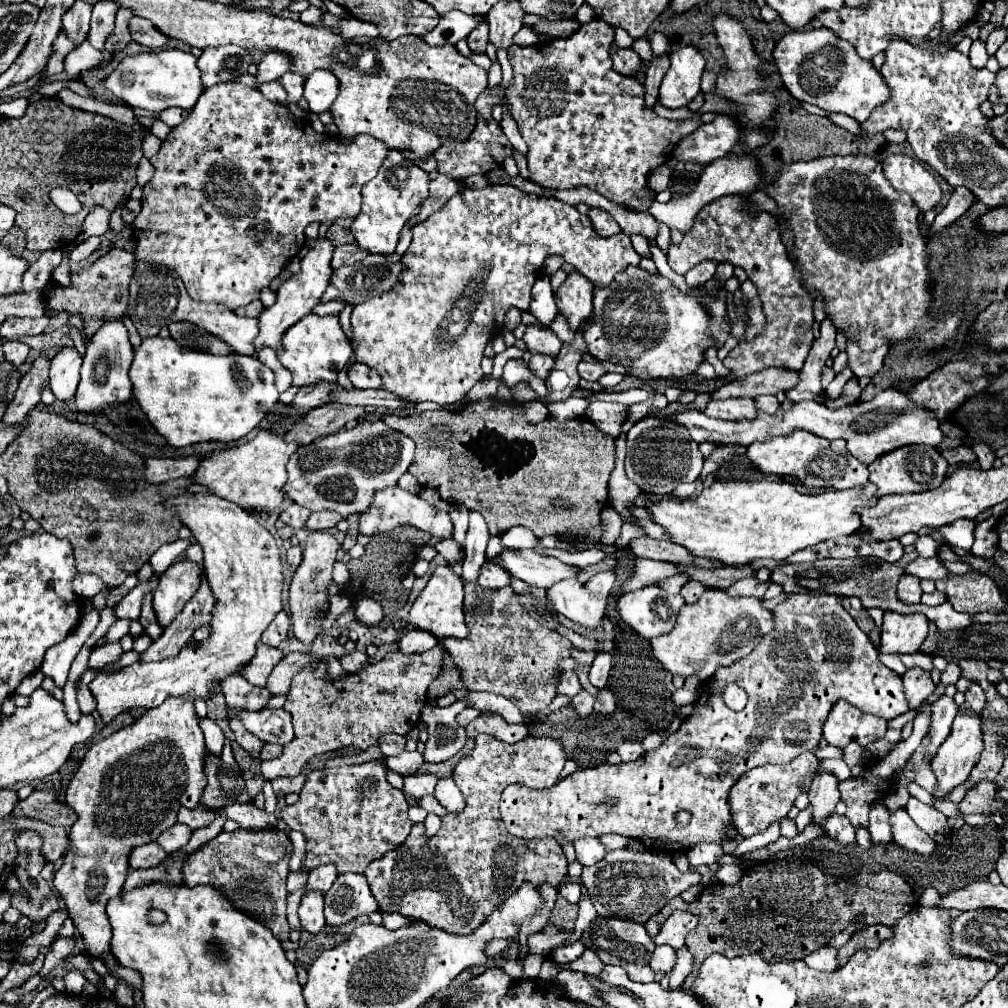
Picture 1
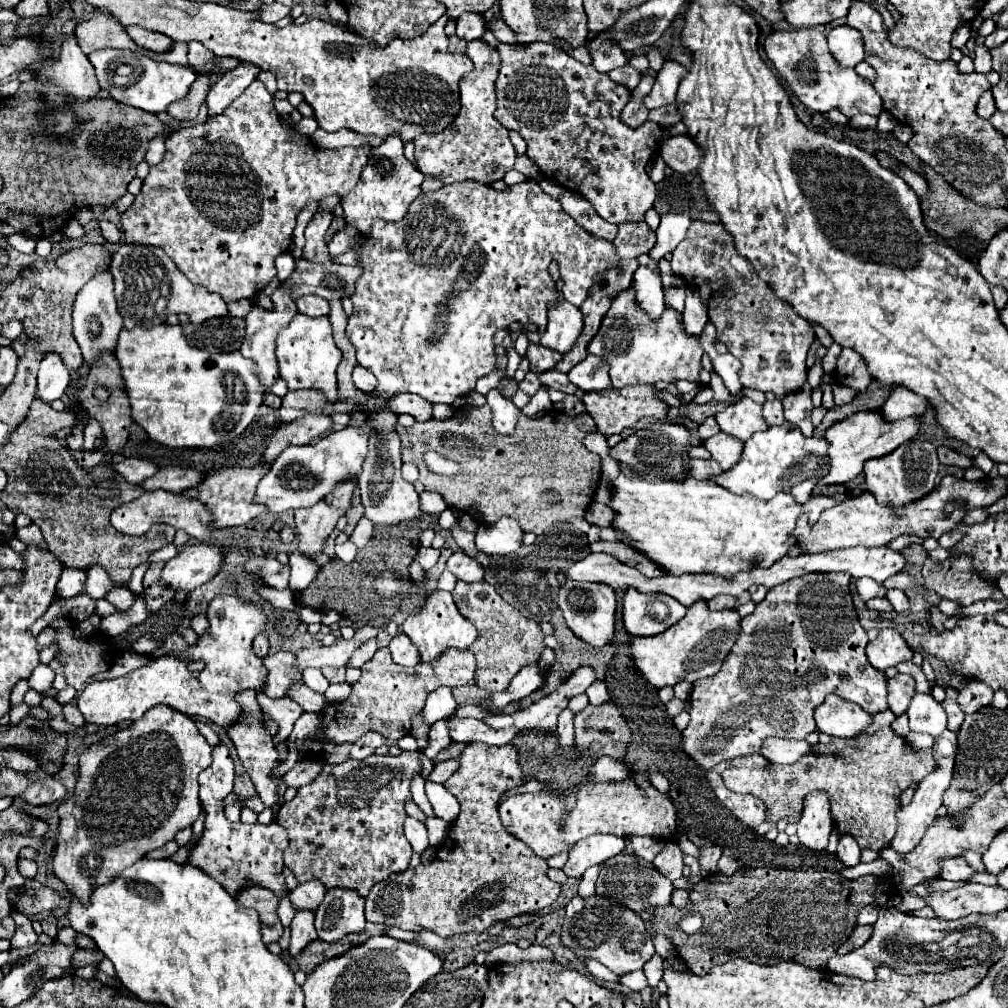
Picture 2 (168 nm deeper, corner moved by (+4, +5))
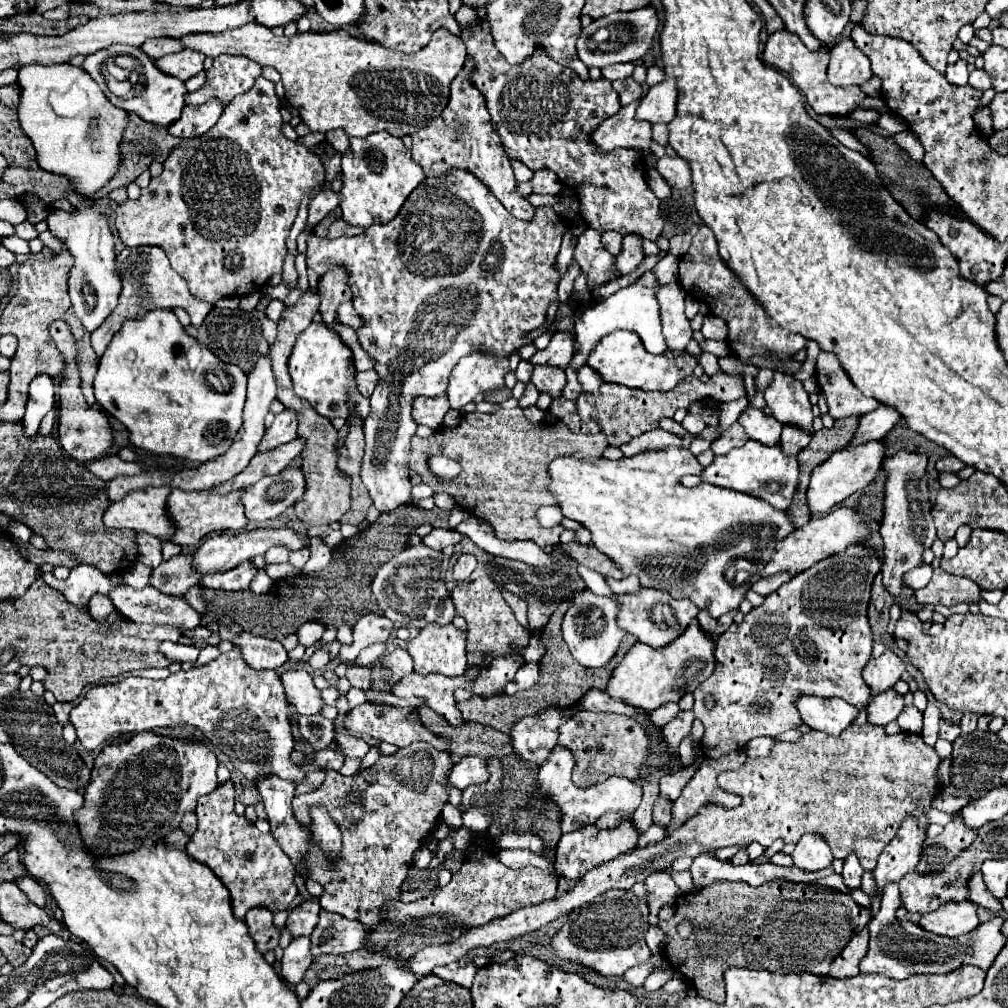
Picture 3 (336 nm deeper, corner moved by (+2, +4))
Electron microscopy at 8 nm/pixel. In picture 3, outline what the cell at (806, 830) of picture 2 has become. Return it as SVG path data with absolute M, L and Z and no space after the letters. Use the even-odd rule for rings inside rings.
M821 834L801 836L791 858L793 858L793 864L801 870L821 870L821 868L831 866L833 862L829 844L825 838L821 838Z

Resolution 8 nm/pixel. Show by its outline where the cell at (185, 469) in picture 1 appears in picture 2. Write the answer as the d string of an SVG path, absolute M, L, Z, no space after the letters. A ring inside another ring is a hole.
M123 459L121 463L111 463L111 467L115 467L115 471L119 471L119 475L127 481L127 483L141 483L143 479L151 477L157 471L157 465L145 459Z

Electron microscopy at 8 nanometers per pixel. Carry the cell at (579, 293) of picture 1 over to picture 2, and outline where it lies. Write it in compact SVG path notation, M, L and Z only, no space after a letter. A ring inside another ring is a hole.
M561 299L549 311L549 323L539 339L539 345L565 355L567 351L573 349L577 337L581 335L581 329L583 329L581 311L575 305Z

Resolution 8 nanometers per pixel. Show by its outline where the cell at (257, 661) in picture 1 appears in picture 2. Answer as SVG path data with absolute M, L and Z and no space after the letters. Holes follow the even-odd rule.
M279 651L275 655L269 655L267 659L263 659L263 665L269 669L267 687L263 687L263 693L273 699L287 697L287 691L291 685L303 683L301 671L297 669L297 663L295 663L295 655L291 653Z

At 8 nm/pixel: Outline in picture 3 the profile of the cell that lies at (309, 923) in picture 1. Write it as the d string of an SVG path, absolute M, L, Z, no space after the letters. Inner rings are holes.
M311 938L291 940L291 944L285 948L283 960L281 960L281 976L289 984L299 984L303 980L305 970L313 962L311 956Z

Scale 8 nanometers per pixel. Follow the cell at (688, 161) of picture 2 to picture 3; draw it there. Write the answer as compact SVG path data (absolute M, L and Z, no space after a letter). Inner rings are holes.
M663 156L657 160L659 174L673 186L673 188L685 188L691 184L691 172L689 162L681 160L681 156Z

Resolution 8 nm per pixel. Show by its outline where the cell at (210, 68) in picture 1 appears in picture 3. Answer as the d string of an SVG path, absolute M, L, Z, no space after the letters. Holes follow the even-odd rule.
M181 50L177 54L167 54L161 60L157 60L157 66L171 76L177 76L179 80L187 80L191 76L195 76L197 72L203 70L203 60L205 54L195 52L195 50Z

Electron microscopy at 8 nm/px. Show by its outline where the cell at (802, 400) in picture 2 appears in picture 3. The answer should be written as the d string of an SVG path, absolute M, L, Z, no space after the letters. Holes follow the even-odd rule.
M783 424L781 446L785 448L785 454L797 454L809 442L811 442L811 432L801 432L801 428L793 428L793 424Z

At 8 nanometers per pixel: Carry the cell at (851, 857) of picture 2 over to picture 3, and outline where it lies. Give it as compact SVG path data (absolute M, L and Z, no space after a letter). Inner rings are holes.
M853 852L845 858L845 866L843 866L843 880L849 888L859 888L861 886L861 876L863 876L863 868L857 860L857 856L853 856Z

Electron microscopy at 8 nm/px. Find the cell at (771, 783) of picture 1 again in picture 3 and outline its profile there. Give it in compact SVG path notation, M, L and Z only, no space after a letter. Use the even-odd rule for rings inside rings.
M743 750L733 752L731 756L723 756L719 760L705 758L695 776L683 788L681 796L673 802L671 810L673 818L683 824L685 820L689 820L689 814L697 814L699 808L705 804L721 804L723 808L737 808L737 804L741 804L741 798L721 792L721 788L717 788L717 774L721 770L739 768L741 764L745 764L745 760L747 754Z

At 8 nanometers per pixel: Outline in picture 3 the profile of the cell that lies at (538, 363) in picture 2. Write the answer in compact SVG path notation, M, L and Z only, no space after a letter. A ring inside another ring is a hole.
M537 364L533 368L531 382L537 386L539 392L547 392L553 398L561 396L565 386L565 370L563 368L549 368L545 364Z

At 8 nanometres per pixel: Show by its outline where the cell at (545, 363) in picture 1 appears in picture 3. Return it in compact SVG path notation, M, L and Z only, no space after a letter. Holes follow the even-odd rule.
M529 382L529 384L527 384L527 388L525 388L525 394L523 394L523 396L521 396L521 400L519 400L519 406L521 406L521 408L533 406L533 404L537 402L537 398L539 398L539 392L537 392L537 388Z

